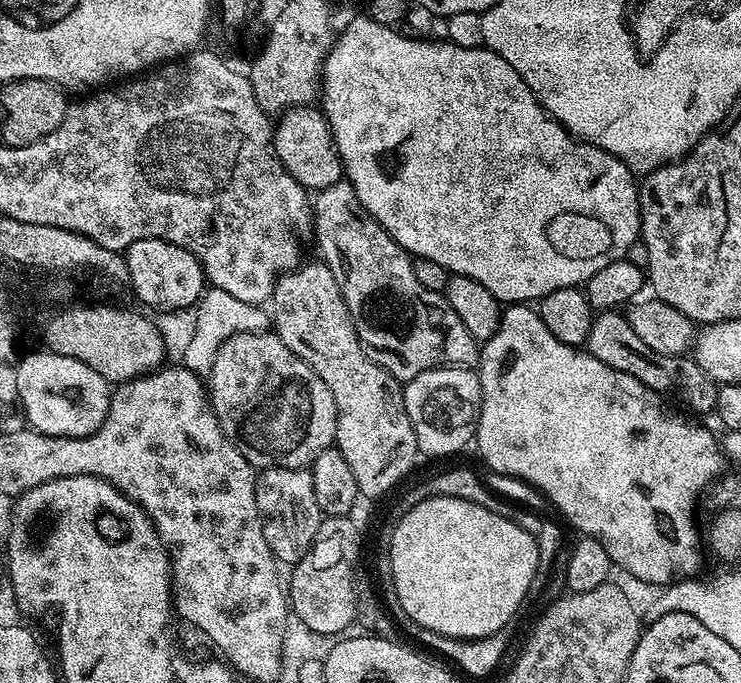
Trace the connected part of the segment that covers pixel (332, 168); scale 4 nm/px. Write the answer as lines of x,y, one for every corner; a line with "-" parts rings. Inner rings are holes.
316,106
291,108
275,125
272,144
276,148
282,166
306,190
319,190
334,186
344,176
344,163
336,148
328,117

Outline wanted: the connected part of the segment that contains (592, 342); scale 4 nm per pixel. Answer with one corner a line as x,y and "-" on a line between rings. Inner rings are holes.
623,311
599,313
593,319
586,348
594,358
598,358
598,362
606,362
606,366
638,378
638,382
642,382
650,390
667,394
672,388
673,394
686,407
693,408
696,412
711,413
716,407
717,385
696,365
695,359
654,354
654,350
650,350
650,346
646,346
646,342
642,342
642,338
634,334
634,326
630,326

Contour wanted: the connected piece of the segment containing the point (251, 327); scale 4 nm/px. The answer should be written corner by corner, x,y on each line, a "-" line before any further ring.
209,287
194,305
196,325
192,328
192,337
184,348
183,367
188,368
195,376
207,378
214,370
214,358
218,358
218,350
226,338
234,334
247,332
266,332
273,327
272,317
267,307
241,302
234,294
226,294
226,290

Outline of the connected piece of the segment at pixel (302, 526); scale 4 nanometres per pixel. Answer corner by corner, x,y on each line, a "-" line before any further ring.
266,468
256,477
256,501
266,534
266,546
281,565
295,566
310,550
322,513
314,498
314,478
308,468

